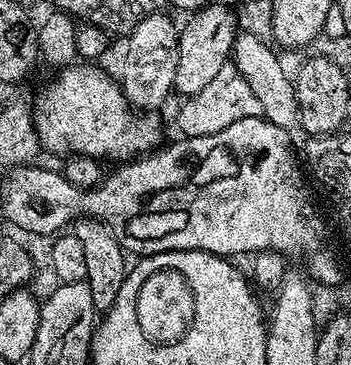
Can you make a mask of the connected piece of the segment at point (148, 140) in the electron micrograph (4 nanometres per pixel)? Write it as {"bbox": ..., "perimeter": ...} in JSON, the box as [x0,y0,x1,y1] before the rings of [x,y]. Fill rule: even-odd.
{"bbox":[32,63,162,163],"perimeter":[[[74,63],[62,68],[54,81],[49,81],[32,106],[33,122],[40,148],[49,153],[95,157],[106,162],[124,163],[162,144],[161,121],[153,111],[135,111],[121,86],[97,63]]]}

